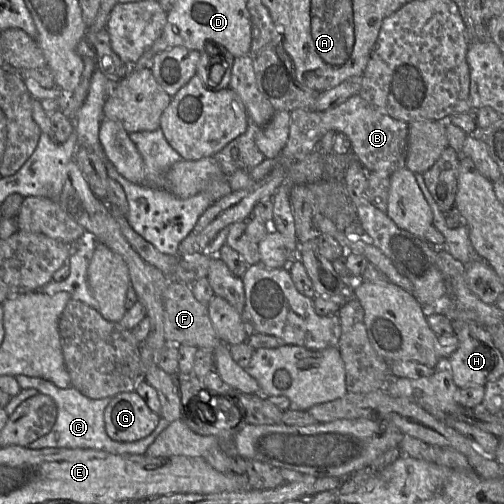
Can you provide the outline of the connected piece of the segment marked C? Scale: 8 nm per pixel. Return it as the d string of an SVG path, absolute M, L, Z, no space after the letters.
M17 375L14 377L22 389L34 388L38 392L50 396L57 407L57 417L52 429L46 435L27 445L27 448L30 449L83 448L105 451L112 454L143 455L170 423L166 419L160 418L155 430L147 437L134 442L114 441L107 435L104 425L104 411L111 398L91 399L73 386L65 389L59 388L52 382L39 377L26 375Z

